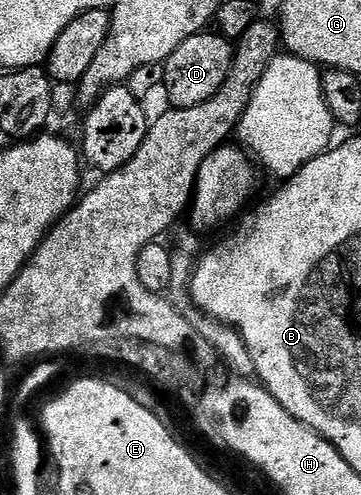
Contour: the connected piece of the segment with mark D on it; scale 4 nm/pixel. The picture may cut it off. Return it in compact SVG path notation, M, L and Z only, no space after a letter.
M204 31L187 37L173 55L163 62L162 88L167 89L170 104L177 109L197 107L197 103L205 103L205 99L213 99L217 91L221 91L221 83L225 83L225 75L229 75L229 67L235 54L234 44L218 31Z

